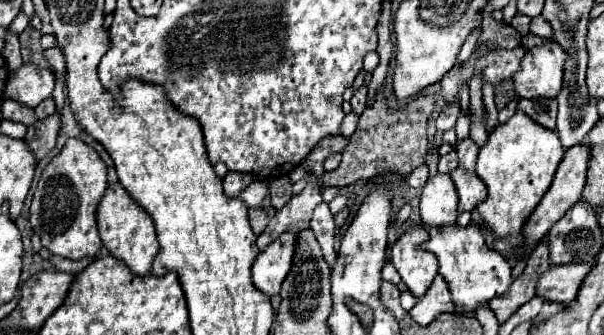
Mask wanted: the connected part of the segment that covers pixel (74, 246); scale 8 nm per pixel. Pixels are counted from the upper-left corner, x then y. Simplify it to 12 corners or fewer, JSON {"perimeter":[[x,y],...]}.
{"perimeter":[[69,137],[29,209],[49,253],[95,257],[107,167]]}

